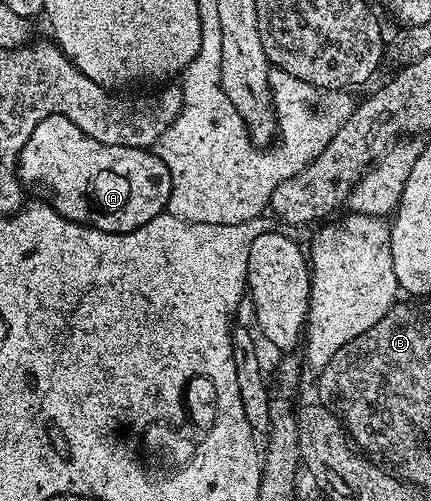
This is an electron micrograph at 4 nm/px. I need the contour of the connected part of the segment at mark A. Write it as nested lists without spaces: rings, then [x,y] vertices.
[[[47,116],[22,146],[16,175],[25,193],[49,204],[58,214],[100,232],[132,232],[167,209],[172,193],[170,170],[155,151],[110,146],[90,138],[70,118]]]

